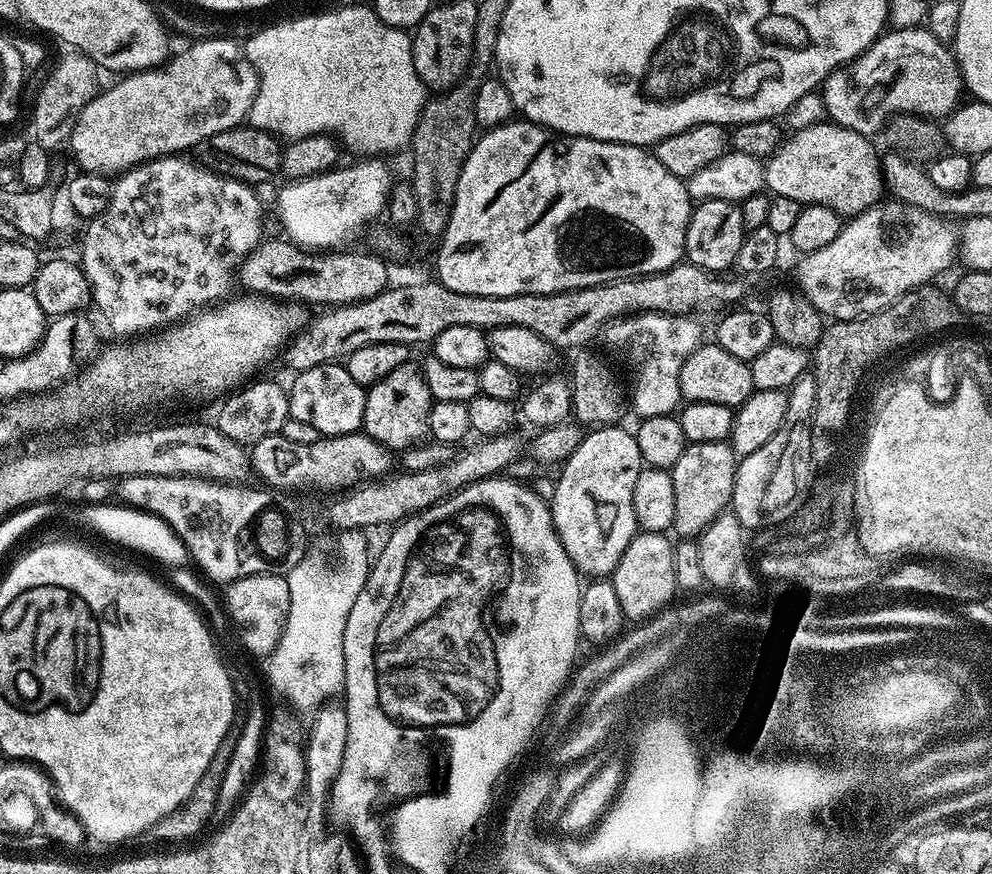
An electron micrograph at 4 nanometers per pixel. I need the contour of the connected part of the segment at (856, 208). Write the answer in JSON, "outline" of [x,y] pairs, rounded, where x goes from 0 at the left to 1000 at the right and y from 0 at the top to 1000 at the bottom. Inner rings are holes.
{"outline":[[[838,140],[813,144],[795,157],[787,159],[768,188],[770,213],[778,224],[800,227],[808,236],[837,236],[848,249],[864,247],[888,232],[893,220],[891,201],[876,157]]]}

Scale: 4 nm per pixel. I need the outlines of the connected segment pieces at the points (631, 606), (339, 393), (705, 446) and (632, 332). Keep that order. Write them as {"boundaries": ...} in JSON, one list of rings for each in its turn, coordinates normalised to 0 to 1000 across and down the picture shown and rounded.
{"boundaries":[[[[646,608],[637,614],[629,633],[625,635],[621,650],[615,656],[619,680],[623,680],[629,704],[634,711],[644,711],[644,705],[653,705],[656,700],[663,699],[681,677],[681,641],[677,637],[677,622],[672,618],[673,616],[668,609]]],[[[346,415],[322,416],[307,426],[297,427],[290,444],[292,460],[291,477],[308,483],[323,494],[324,500],[344,499],[350,494],[364,493],[367,479],[367,454],[369,445],[357,432],[353,432]]],[[[730,506],[694,508],[676,535],[679,551],[679,595],[677,604],[690,613],[701,614],[715,596],[735,580],[744,523]]],[[[642,357],[623,362],[614,366],[603,380],[604,388],[609,388],[609,398],[633,424],[633,430],[641,435],[637,444],[637,467],[642,477],[671,476],[682,470],[686,461],[685,424],[688,414],[696,410],[696,405],[708,392],[705,365],[698,362],[675,362],[671,357]]]]}

